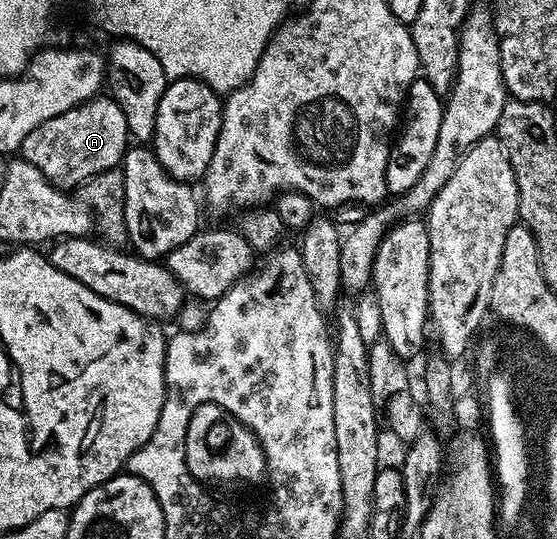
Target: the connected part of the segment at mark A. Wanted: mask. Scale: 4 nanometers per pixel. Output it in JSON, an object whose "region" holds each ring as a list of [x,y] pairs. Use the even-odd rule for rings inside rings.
{"region":[[[97,96],[62,112],[62,116],[46,120],[46,124],[38,124],[20,145],[19,153],[23,161],[34,164],[50,184],[72,192],[75,186],[76,189],[83,187],[94,176],[117,169],[123,163],[129,145],[130,135],[122,108],[118,108],[110,96]]]}

